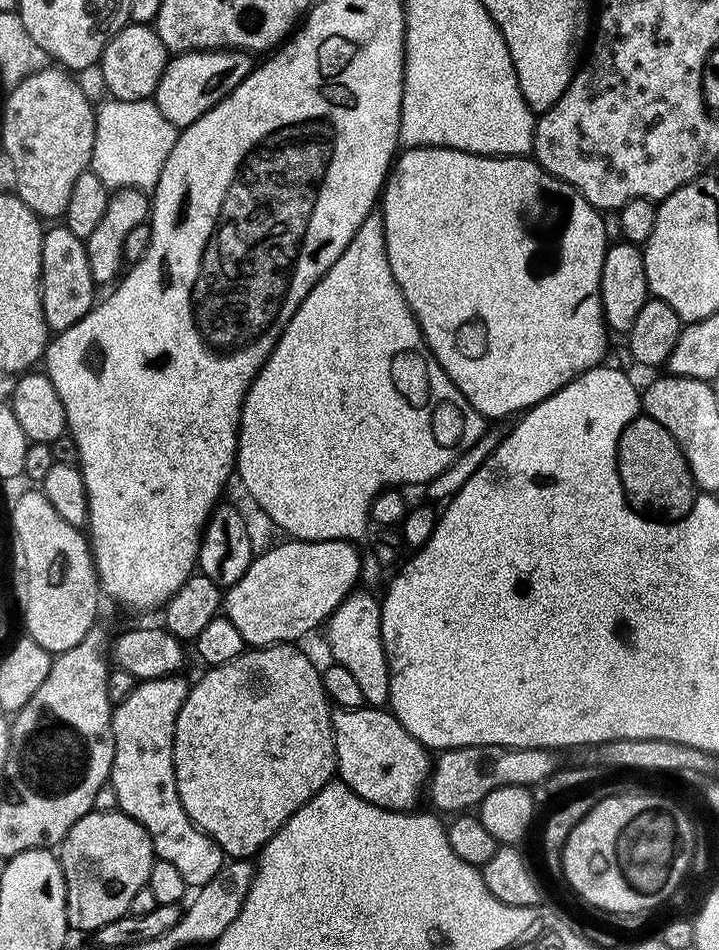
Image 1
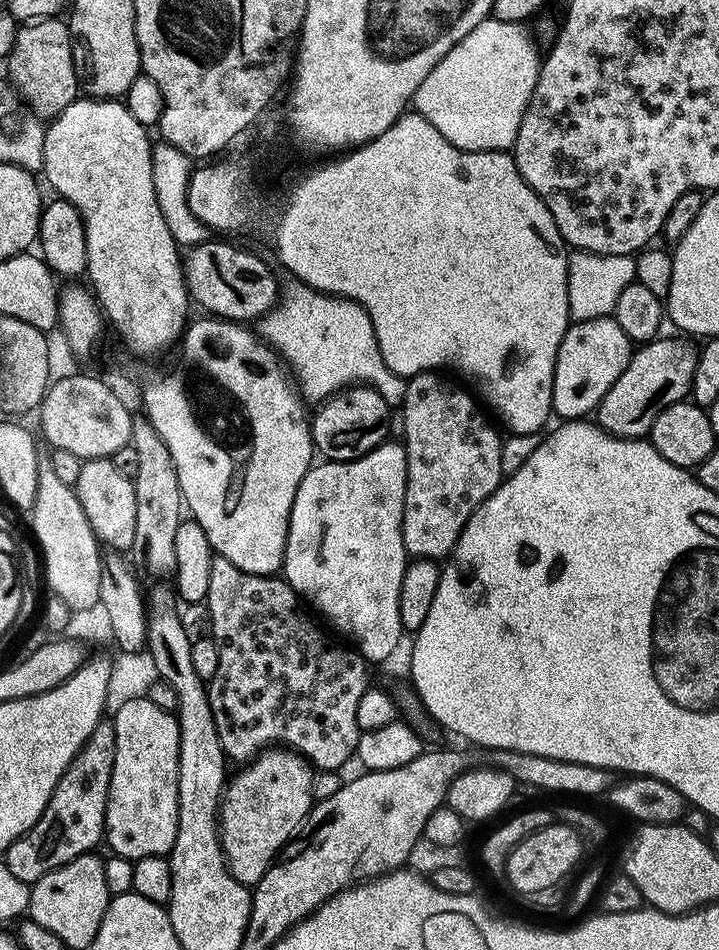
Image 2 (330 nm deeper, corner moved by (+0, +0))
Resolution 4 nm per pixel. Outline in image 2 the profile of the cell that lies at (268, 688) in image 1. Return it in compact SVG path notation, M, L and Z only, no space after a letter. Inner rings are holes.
M273 746L261 752L255 760L243 765L237 772L240 773L237 776L235 773L227 781L224 799L220 801L220 841L232 877L245 886L255 886L281 855L279 852L283 850L284 843L295 832L297 835L304 821L308 819L308 814L314 807L311 796L314 769L300 753L283 746Z

